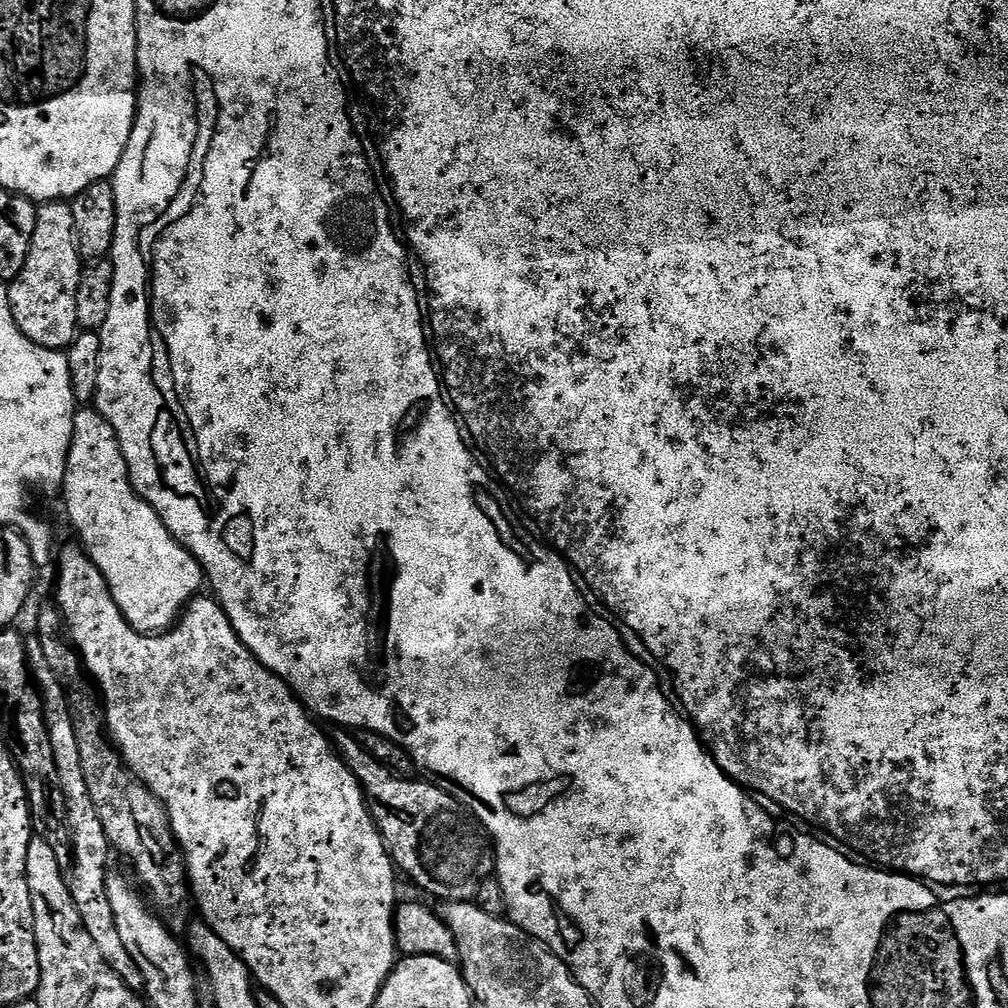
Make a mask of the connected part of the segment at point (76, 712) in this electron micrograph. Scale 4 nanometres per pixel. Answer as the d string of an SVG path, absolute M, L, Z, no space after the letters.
M49 602L37 614L35 635L42 644L46 662L50 662L50 670L54 670L67 693L74 735L82 753L82 774L86 774L90 798L94 798L94 806L98 806L98 818L102 818L102 826L106 826L106 838L119 855L121 852L132 863L137 878L144 883L143 891L156 899L157 909L178 907L184 899L189 899L190 888L186 883L184 853L172 833L168 812L164 803L129 772L127 764L120 759L119 752L106 735L106 713L101 697L86 675L79 652L66 635L64 616L55 603Z

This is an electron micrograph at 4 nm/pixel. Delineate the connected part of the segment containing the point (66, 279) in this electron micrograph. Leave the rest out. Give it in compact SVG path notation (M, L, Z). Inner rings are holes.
M44 202L36 209L36 225L30 238L30 250L26 254L26 266L8 284L10 310L14 314L14 322L30 342L43 348L67 349L78 335L76 322L76 299L82 275L82 257L76 246L74 234L74 214L68 202Z

